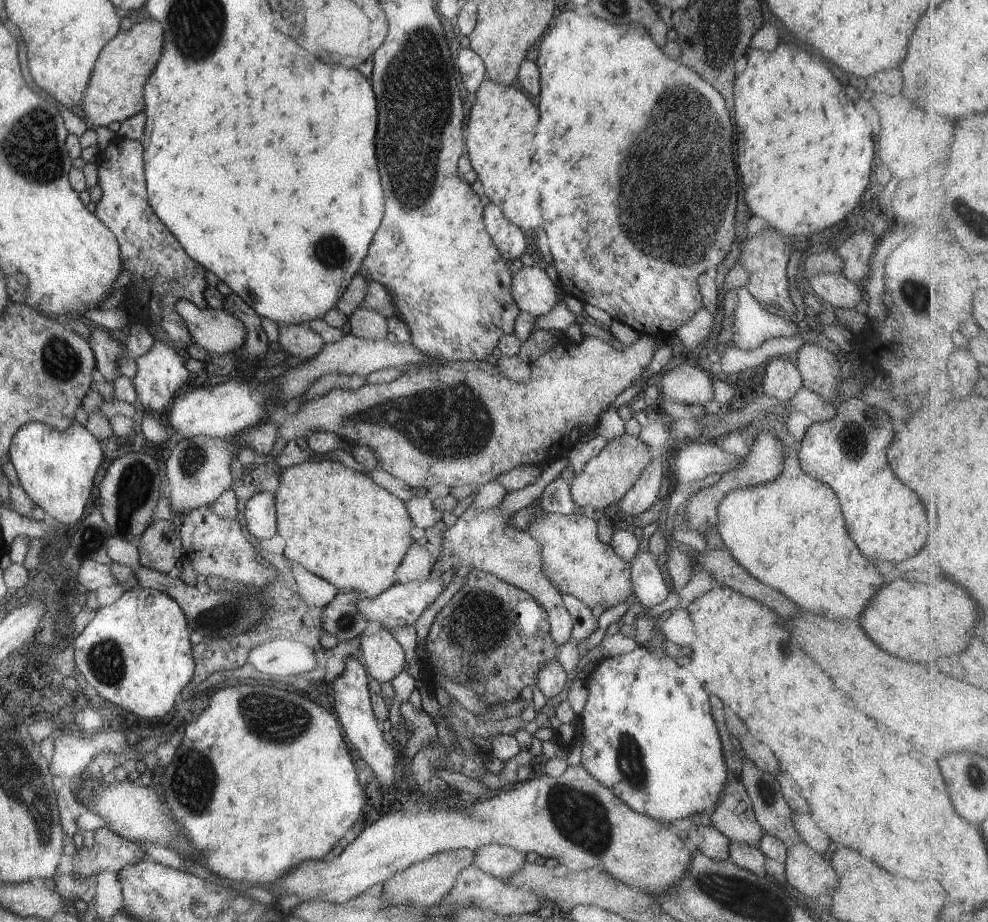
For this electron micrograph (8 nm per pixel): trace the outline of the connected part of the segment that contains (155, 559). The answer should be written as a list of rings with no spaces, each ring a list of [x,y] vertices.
[[[158,519],[139,536],[139,564],[169,573],[183,557],[183,542],[178,521]]]

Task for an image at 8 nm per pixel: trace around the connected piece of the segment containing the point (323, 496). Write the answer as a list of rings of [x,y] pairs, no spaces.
[[[317,460],[304,461],[302,464],[294,465],[293,467],[282,470],[280,476],[281,483],[279,484],[278,490],[275,492],[277,534],[285,540],[283,554],[289,561],[292,563],[300,563],[305,569],[326,579],[342,592],[350,590],[362,593],[360,594],[362,599],[376,598],[379,594],[382,594],[382,592],[396,584],[396,569],[403,561],[409,546],[414,542],[414,539],[410,536],[410,528],[413,526],[413,520],[411,519],[407,506],[403,500],[398,499],[395,495],[388,492],[388,490],[378,486],[364,473],[355,471],[339,462],[333,462],[331,460],[324,460],[322,462],[318,462]]]

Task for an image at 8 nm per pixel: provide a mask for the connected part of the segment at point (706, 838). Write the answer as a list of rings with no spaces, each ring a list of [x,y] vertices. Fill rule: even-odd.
[[[692,824],[690,832],[683,836],[689,838],[696,846],[696,851],[704,856],[715,861],[728,860],[731,840],[714,826]]]

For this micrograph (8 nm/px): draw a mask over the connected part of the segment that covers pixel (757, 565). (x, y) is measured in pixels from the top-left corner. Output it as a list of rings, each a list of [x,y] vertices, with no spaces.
[[[806,473],[798,474],[796,478],[788,475],[777,476],[773,481],[757,487],[741,488],[728,493],[720,502],[717,508],[717,528],[724,544],[731,552],[731,555],[752,575],[756,580],[760,578],[762,584],[780,590],[782,594],[786,594],[790,600],[794,600],[796,604],[800,604],[802,608],[806,608],[808,612],[832,618],[836,622],[840,620],[856,620],[860,618],[862,608],[870,602],[870,599],[878,592],[878,588],[886,582],[884,576],[874,567],[872,563],[866,559],[862,551],[856,546],[856,543],[850,538],[846,530],[846,521],[841,511],[837,494],[823,482],[817,481],[815,478],[808,476]]]

